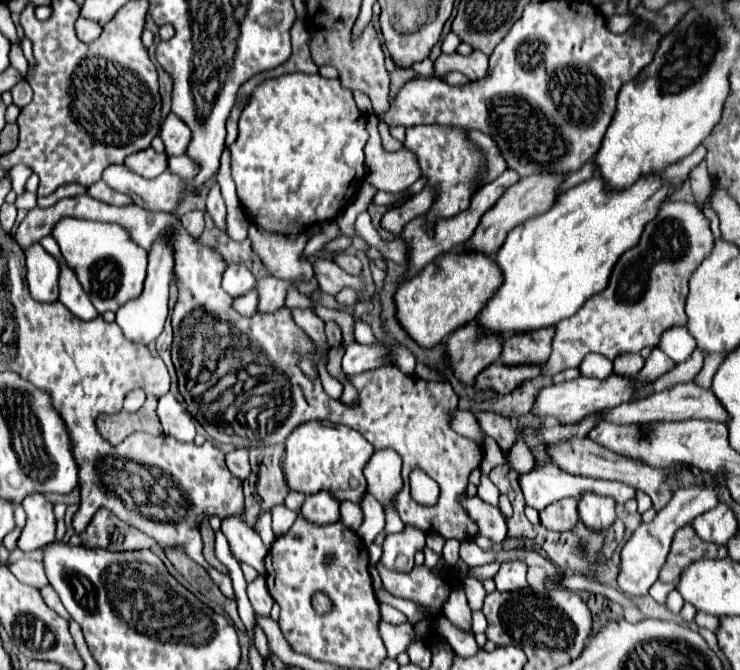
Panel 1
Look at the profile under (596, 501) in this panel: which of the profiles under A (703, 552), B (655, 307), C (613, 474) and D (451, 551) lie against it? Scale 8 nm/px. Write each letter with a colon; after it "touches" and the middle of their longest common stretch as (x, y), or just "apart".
A: apart
B: apart
C: apart
D: apart

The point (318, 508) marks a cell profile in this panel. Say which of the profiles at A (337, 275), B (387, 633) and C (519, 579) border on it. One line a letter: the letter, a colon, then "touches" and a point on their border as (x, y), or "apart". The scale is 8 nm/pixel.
A: apart
B: apart
C: apart

